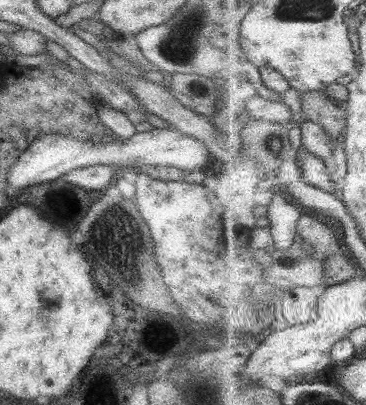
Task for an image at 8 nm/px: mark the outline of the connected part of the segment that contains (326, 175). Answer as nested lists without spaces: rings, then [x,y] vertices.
[[[305,145],[301,146],[299,150],[299,170],[301,170],[300,179],[305,183],[309,183],[326,192],[340,195],[342,182],[338,181],[336,184],[331,179],[332,165],[325,163],[319,157],[315,157]]]

